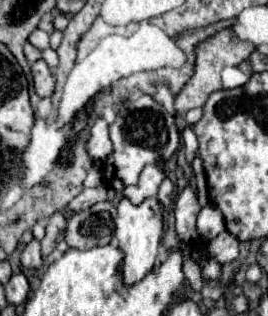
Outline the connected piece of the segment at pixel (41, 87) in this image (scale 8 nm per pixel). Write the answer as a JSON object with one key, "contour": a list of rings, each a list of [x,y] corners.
{"contour":[[[37,60],[31,66],[31,72],[33,72],[33,82],[35,82],[37,96],[49,96],[49,94],[53,94],[55,80],[53,80],[53,74],[49,72],[47,62],[45,60]]]}

